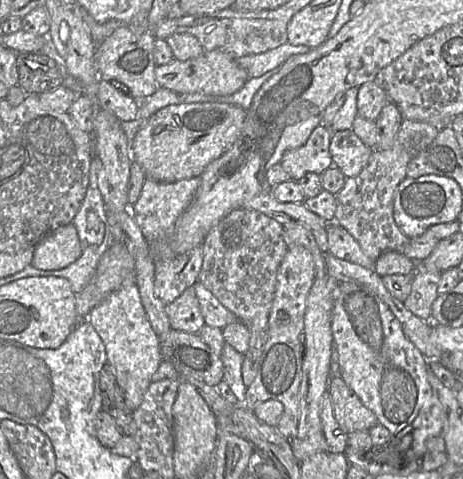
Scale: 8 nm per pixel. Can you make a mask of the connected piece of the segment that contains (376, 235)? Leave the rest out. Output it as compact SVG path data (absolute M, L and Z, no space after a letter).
M403 120L394 143L388 149L375 148L364 167L357 175L348 177L343 188L336 194L335 222L348 231L359 243L363 253L376 260L386 251L401 251L409 239L397 226L393 216L394 198L398 185L407 177L411 160L425 150L436 138L440 130L428 123Z

